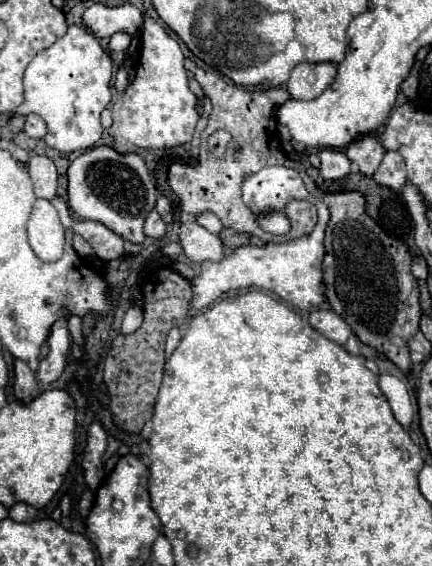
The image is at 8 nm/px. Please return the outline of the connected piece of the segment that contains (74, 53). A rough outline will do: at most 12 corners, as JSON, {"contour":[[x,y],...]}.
{"contour":[[84,27],[24,73],[26,113],[62,153],[102,137],[112,59]]}

